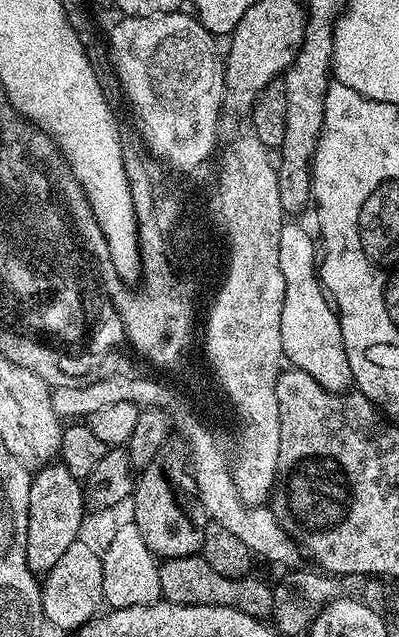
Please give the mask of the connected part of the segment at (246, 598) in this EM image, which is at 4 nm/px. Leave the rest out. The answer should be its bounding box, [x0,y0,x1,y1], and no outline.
[159,554,275,618]

